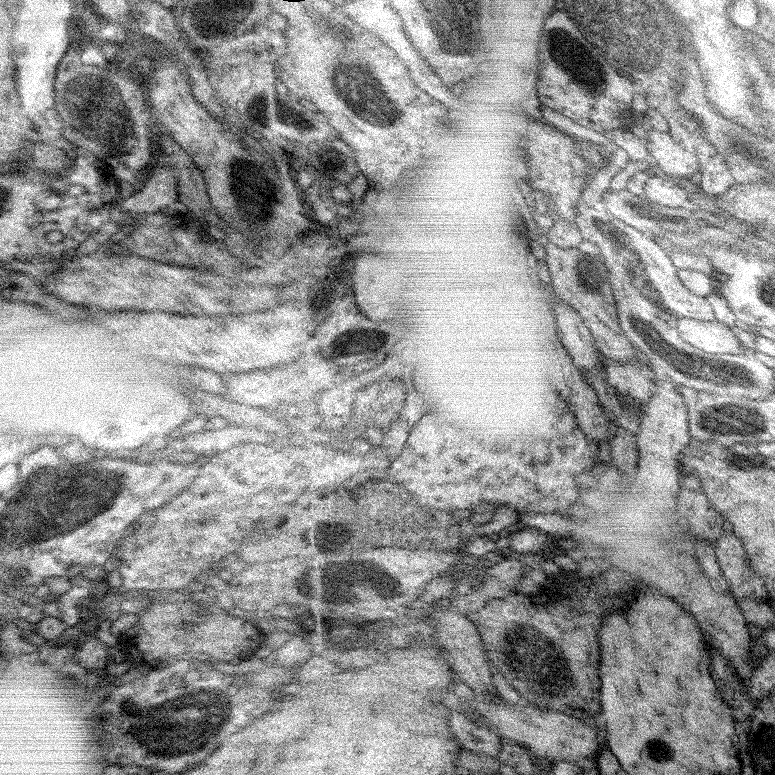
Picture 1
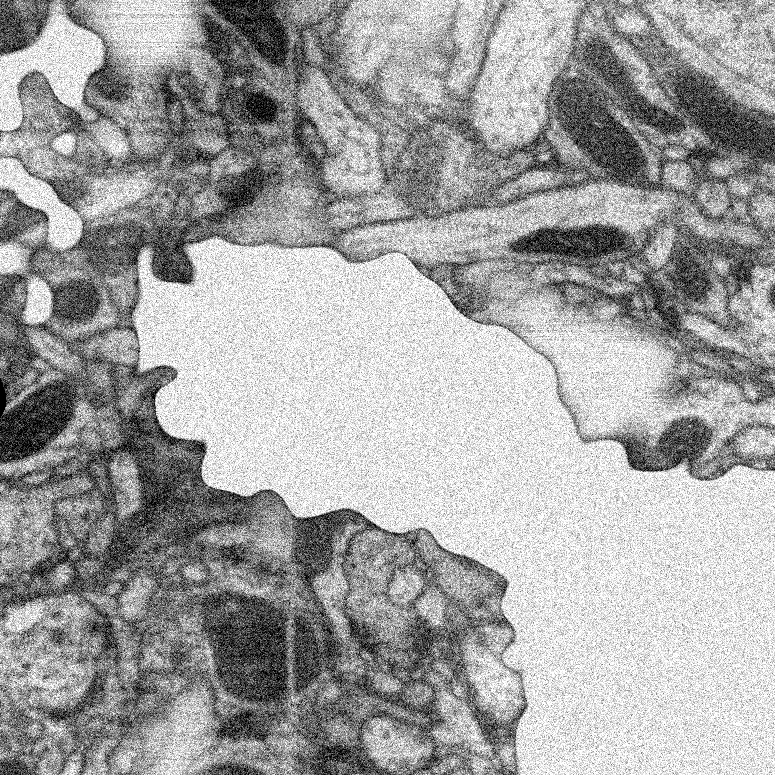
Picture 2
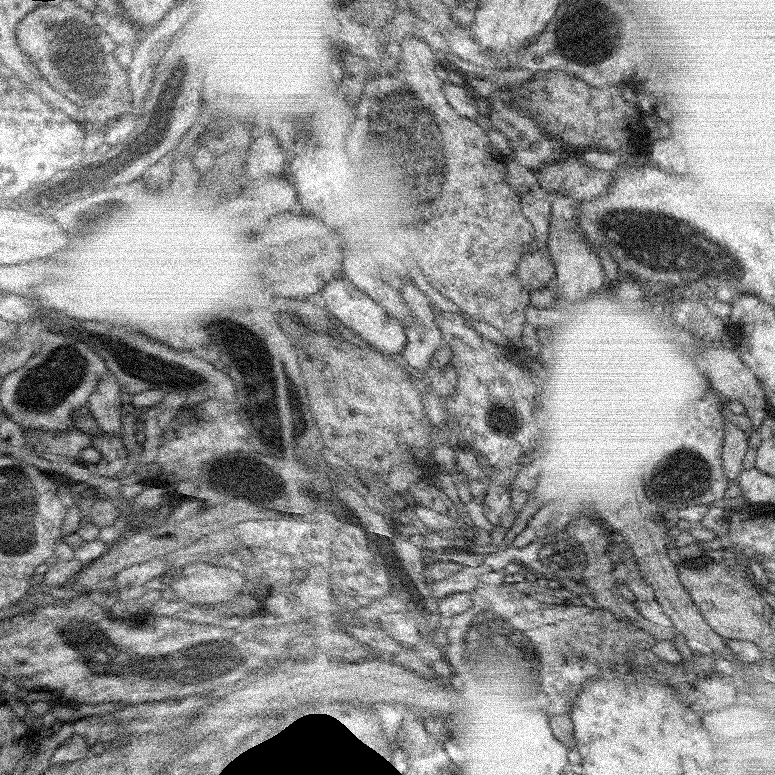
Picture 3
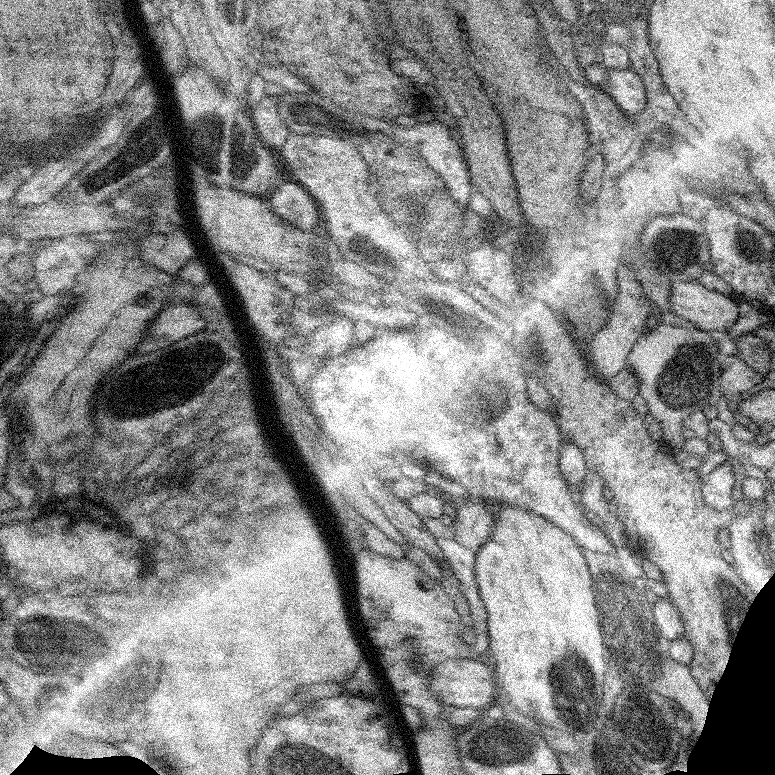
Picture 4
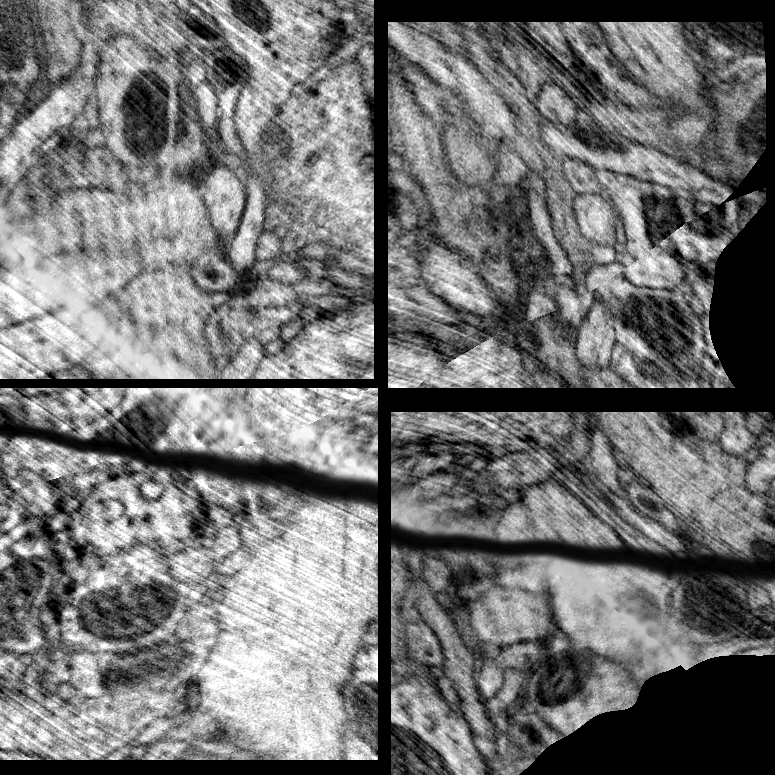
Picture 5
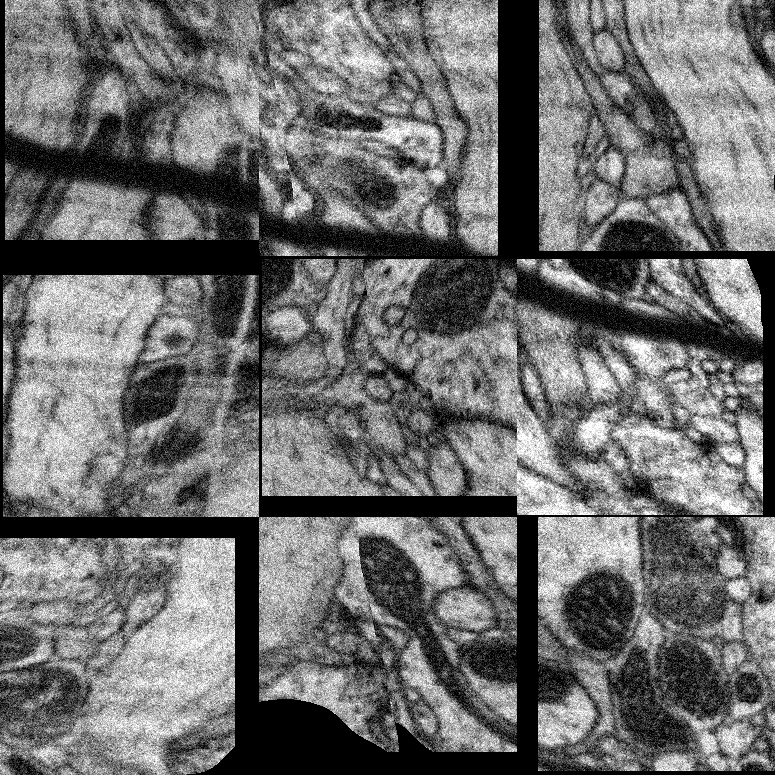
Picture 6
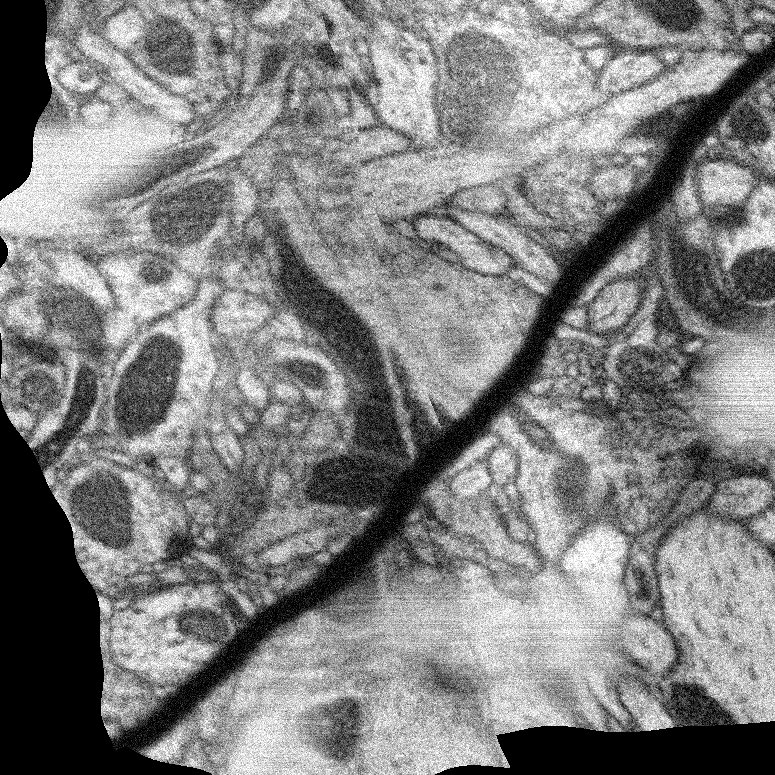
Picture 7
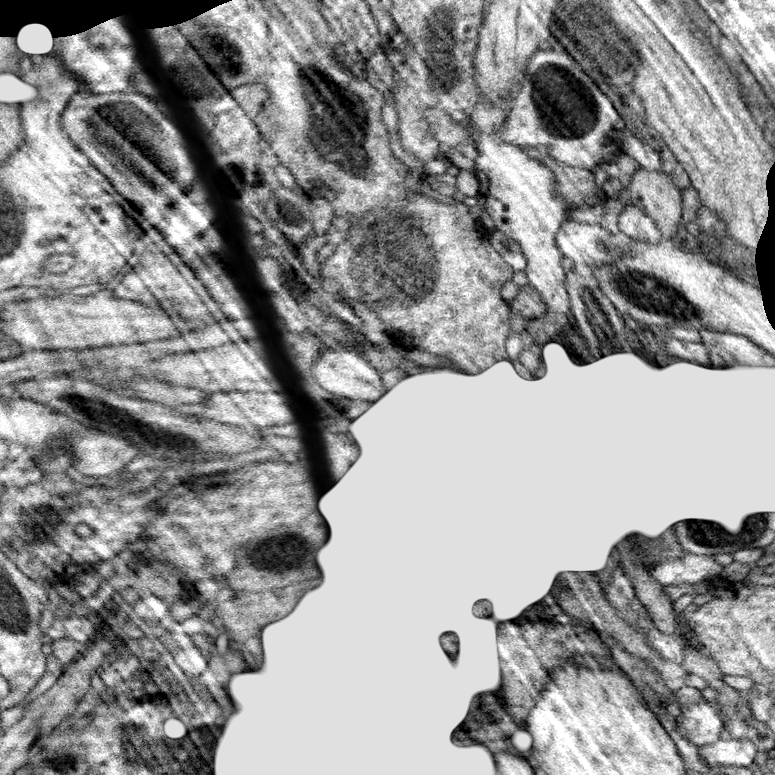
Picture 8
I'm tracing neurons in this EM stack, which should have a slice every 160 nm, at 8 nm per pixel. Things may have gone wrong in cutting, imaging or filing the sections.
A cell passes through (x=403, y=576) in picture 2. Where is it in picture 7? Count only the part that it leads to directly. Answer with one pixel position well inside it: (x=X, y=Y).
(x=474, y=481)

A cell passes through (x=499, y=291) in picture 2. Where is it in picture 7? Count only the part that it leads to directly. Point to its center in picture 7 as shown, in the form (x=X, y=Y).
(x=613, y=184)

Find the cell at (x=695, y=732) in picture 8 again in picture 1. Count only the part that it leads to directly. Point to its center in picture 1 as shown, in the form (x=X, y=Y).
(x=773, y=673)

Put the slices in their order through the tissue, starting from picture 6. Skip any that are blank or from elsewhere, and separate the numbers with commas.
6, 4, 5, 1, 8, 3, 7, 2

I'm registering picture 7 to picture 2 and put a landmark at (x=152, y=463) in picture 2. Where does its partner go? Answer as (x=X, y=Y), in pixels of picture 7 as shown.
(x=259, y=454)

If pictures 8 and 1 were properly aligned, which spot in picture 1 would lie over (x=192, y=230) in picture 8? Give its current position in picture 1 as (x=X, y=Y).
(x=163, y=191)

